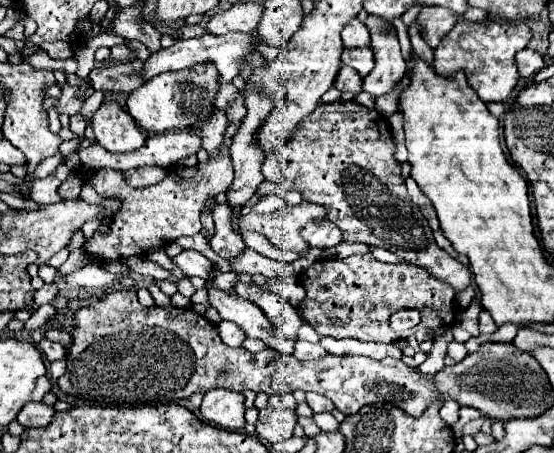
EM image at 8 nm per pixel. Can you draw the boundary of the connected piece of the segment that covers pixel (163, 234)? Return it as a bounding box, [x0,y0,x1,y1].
[85,140,233,260]

